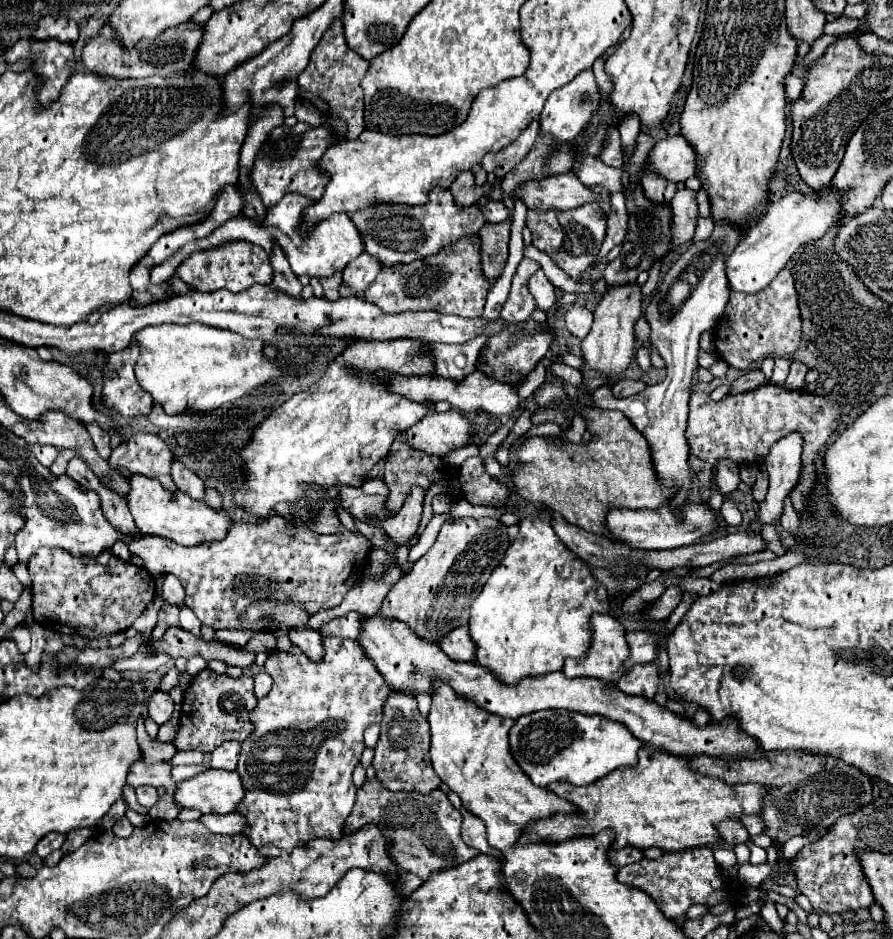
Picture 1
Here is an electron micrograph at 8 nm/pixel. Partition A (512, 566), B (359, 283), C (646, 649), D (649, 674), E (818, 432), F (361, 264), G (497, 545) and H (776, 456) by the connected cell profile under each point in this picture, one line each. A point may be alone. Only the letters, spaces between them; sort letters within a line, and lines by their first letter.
A
B F
C
D
E
G
H

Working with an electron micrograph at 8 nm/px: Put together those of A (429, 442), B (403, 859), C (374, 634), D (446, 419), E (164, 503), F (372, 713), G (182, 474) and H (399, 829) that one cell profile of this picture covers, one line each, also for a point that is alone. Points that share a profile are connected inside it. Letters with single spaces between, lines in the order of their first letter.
A D
B H
C
E
F
G

